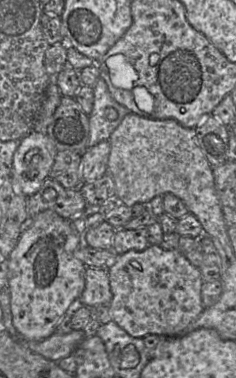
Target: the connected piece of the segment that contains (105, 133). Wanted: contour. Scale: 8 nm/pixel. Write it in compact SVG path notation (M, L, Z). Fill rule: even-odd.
M98 78L93 86L94 102L89 118L88 147L93 147L109 139L111 133L120 124L125 115L132 113L114 100L106 82Z

